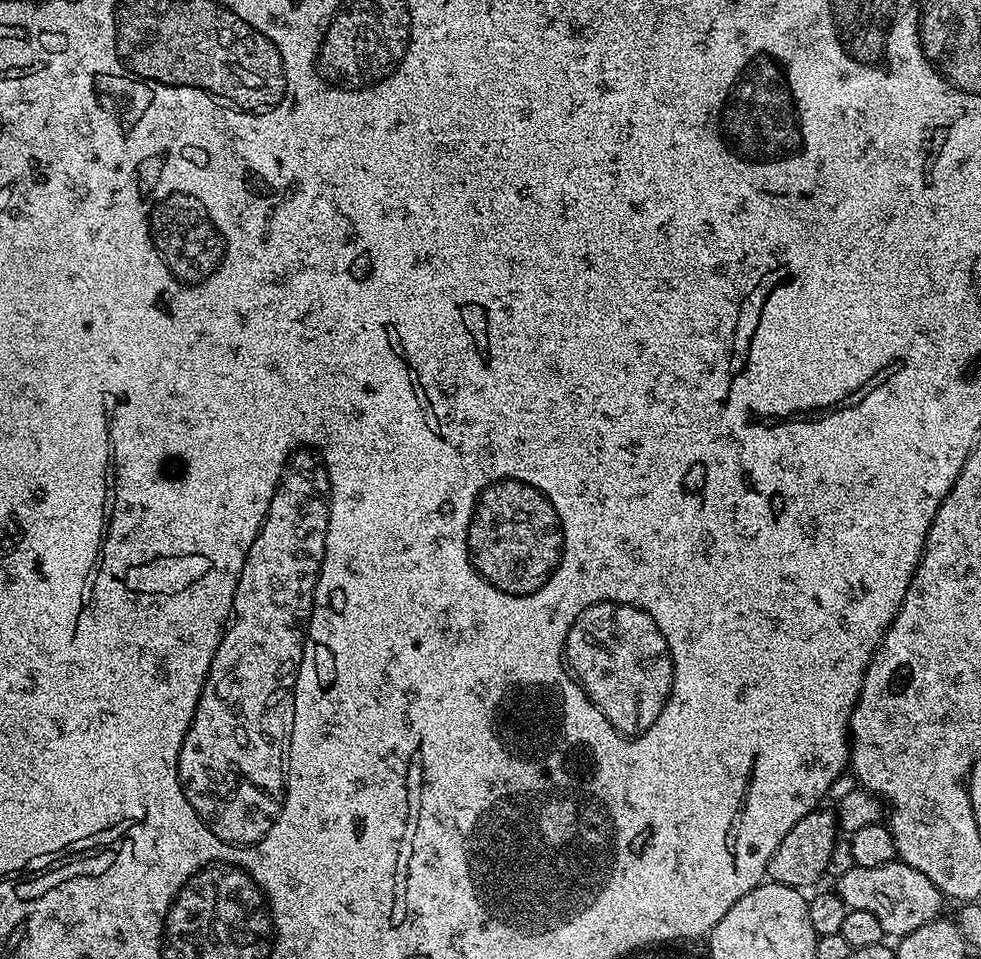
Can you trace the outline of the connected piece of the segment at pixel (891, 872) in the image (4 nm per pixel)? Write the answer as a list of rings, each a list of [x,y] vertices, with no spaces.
[[[895,860],[880,867],[854,866],[837,877],[834,890],[850,910],[866,910],[878,918],[887,937],[899,938],[918,930],[941,915],[943,893],[921,871]]]

